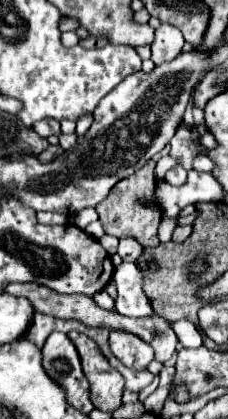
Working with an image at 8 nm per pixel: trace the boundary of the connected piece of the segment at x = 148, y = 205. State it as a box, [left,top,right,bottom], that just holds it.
[96,160,162,248]

